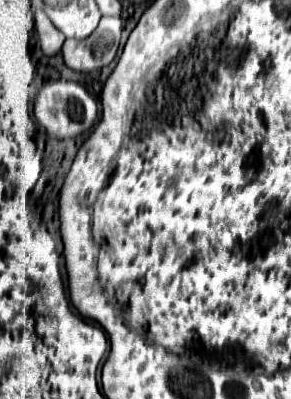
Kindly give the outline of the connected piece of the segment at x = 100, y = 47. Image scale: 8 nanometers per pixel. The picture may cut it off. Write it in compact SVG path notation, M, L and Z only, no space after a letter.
M102 17L96 31L82 41L66 39L62 47L64 63L82 73L90 73L94 69L102 69L110 65L116 57L120 45L122 21L120 17Z

